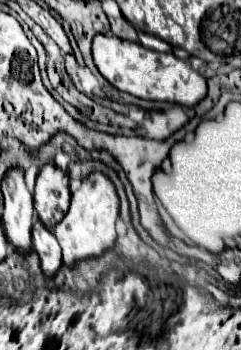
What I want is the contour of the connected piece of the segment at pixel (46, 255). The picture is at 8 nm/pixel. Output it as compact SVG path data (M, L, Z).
M38 220L32 226L32 246L40 254L44 274L54 276L60 268L60 244L56 242L56 236Z

